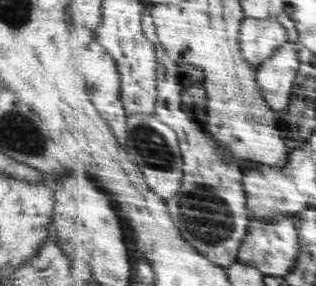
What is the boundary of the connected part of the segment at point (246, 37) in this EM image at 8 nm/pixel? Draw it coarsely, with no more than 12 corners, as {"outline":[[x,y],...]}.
{"outline":[[246,18],[240,43],[256,67],[288,43],[276,18]]}

